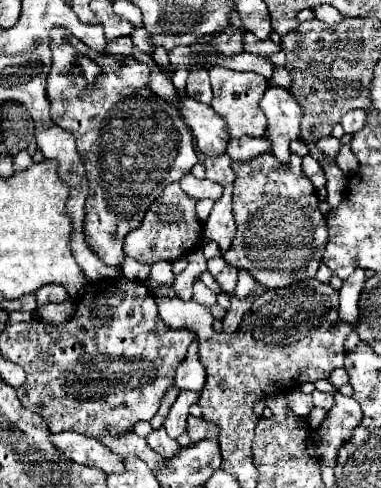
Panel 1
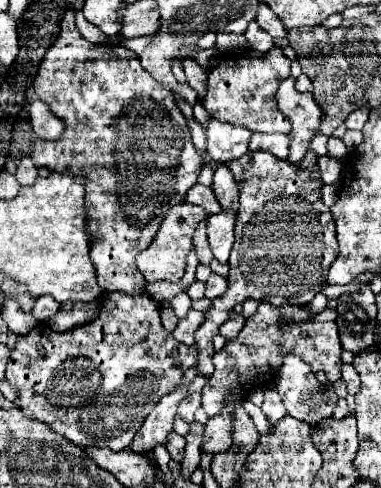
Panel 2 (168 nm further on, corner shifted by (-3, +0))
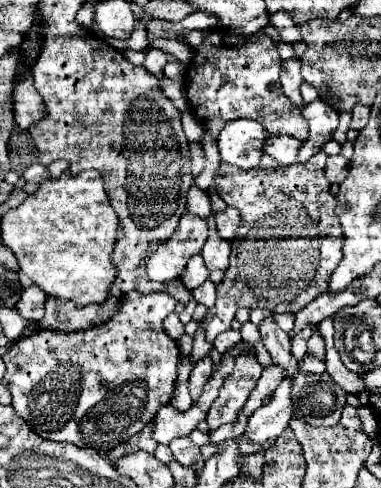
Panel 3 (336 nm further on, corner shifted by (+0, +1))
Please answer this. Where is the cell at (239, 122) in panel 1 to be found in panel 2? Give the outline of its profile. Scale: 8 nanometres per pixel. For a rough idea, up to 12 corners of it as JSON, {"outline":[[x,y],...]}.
{"outline":[[277,45],[227,51],[209,69],[207,113],[289,133],[275,103],[291,61]]}

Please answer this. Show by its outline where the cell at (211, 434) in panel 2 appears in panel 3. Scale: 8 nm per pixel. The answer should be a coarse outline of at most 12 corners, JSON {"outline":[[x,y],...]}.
{"outline":[[244,350],[206,418],[210,432],[236,422],[262,366]]}

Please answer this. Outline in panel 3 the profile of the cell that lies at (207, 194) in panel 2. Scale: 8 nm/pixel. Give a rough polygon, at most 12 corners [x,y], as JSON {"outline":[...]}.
{"outline":[[190,186],[186,208],[206,218],[210,200],[198,186]]}

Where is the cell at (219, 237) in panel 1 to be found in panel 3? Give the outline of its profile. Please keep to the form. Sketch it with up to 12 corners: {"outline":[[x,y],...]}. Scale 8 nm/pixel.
{"outline":[[210,222],[210,236],[202,248],[208,270],[228,270],[230,244]]}

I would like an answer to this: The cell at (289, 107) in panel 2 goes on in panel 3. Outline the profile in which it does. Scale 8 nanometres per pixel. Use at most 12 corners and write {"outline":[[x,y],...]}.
{"outline":[[318,98],[302,108],[310,136],[298,152],[308,162],[338,128],[338,112]]}

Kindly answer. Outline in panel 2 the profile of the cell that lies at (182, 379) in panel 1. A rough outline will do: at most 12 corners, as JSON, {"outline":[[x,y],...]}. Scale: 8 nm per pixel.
{"outline":[[315,153],[229,163],[229,289],[195,331],[197,373],[245,299],[309,305],[339,249]]}

